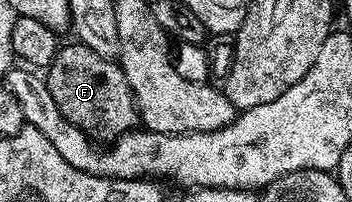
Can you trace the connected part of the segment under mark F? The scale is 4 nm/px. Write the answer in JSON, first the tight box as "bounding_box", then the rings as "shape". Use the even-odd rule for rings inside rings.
{"bounding_box":[43,44,139,143],"shape":[[[72,44],[58,48],[55,59],[47,66],[49,74],[44,75],[43,82],[67,121],[84,131],[94,129],[103,143],[113,143],[120,134],[133,131],[139,121],[131,87],[116,60],[95,55],[86,45]]]}

